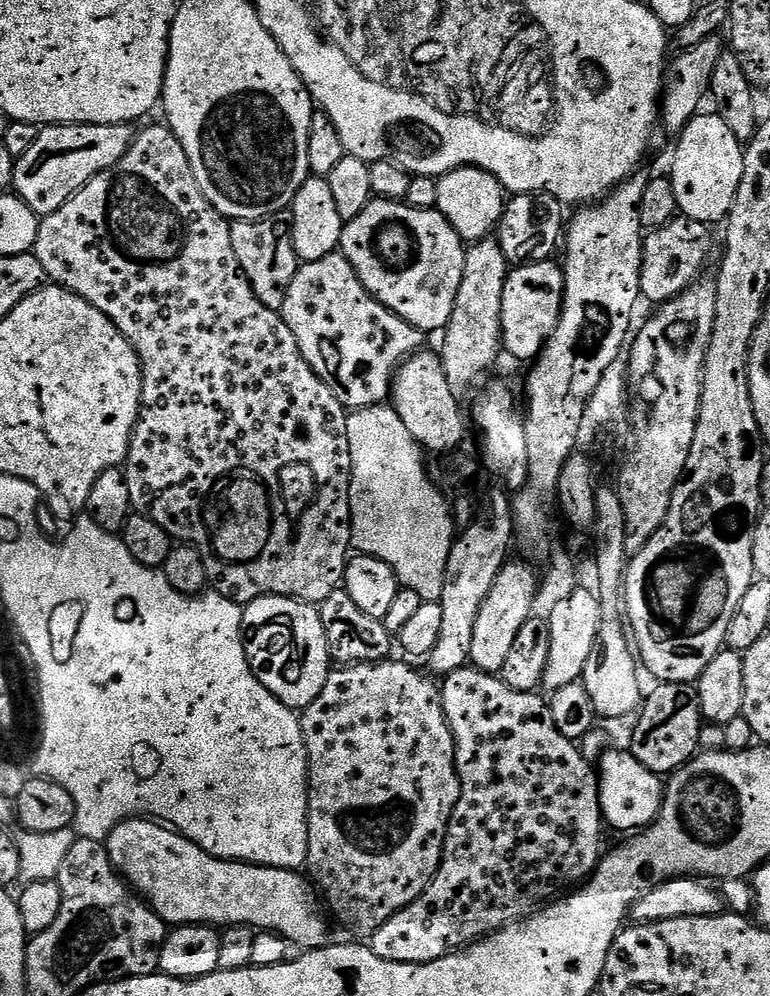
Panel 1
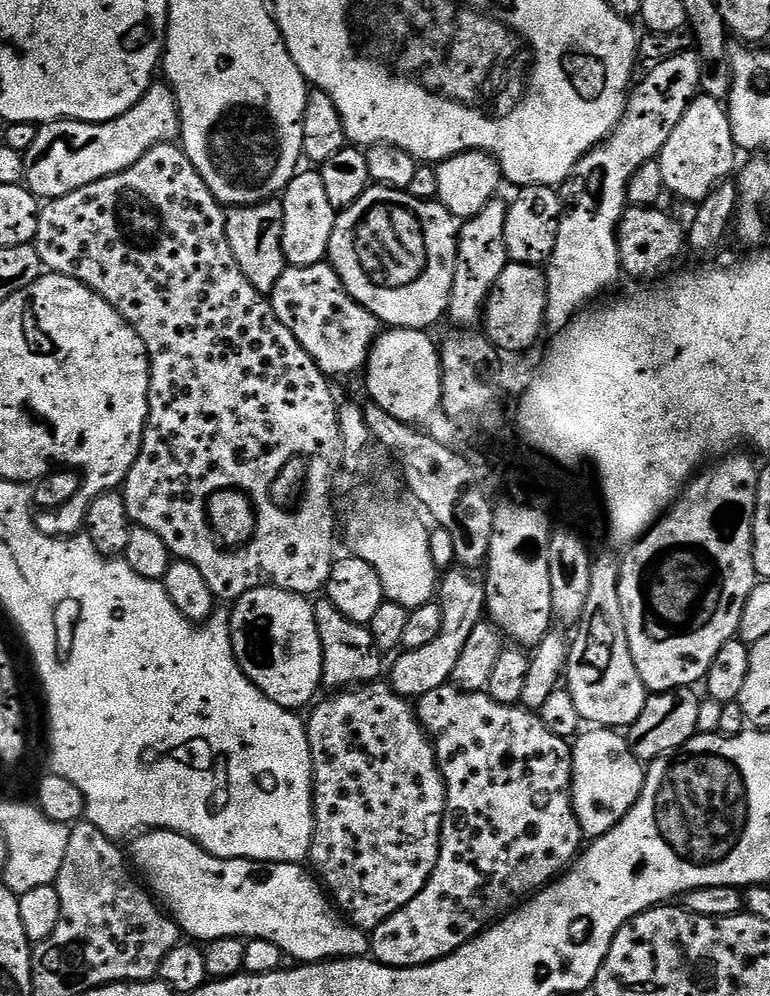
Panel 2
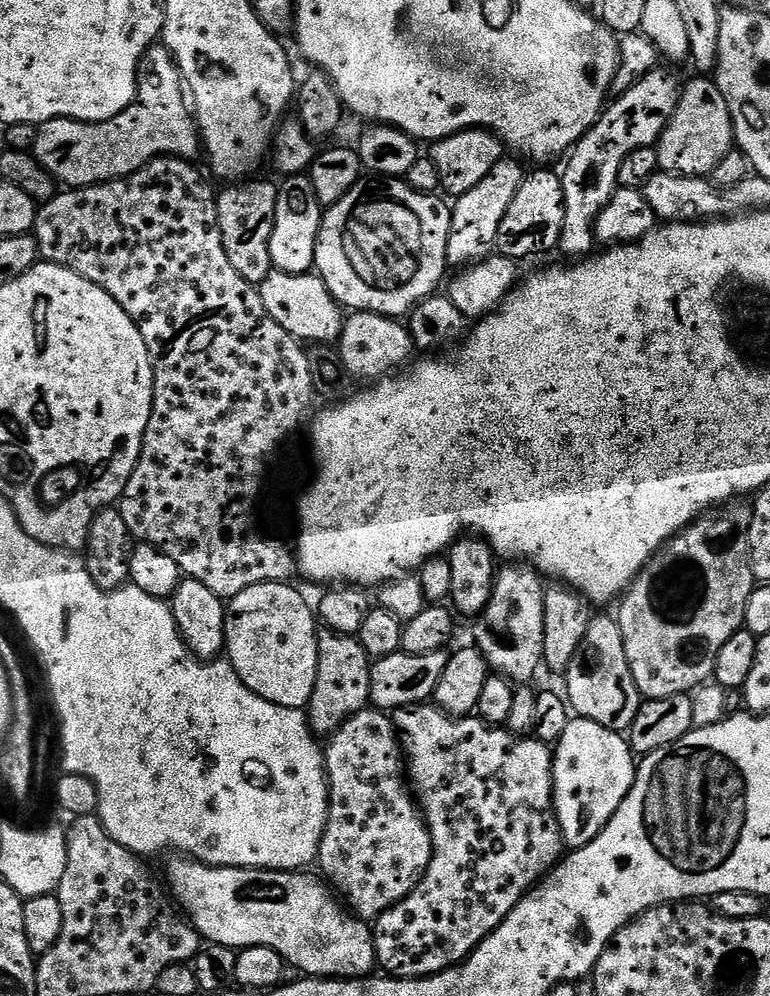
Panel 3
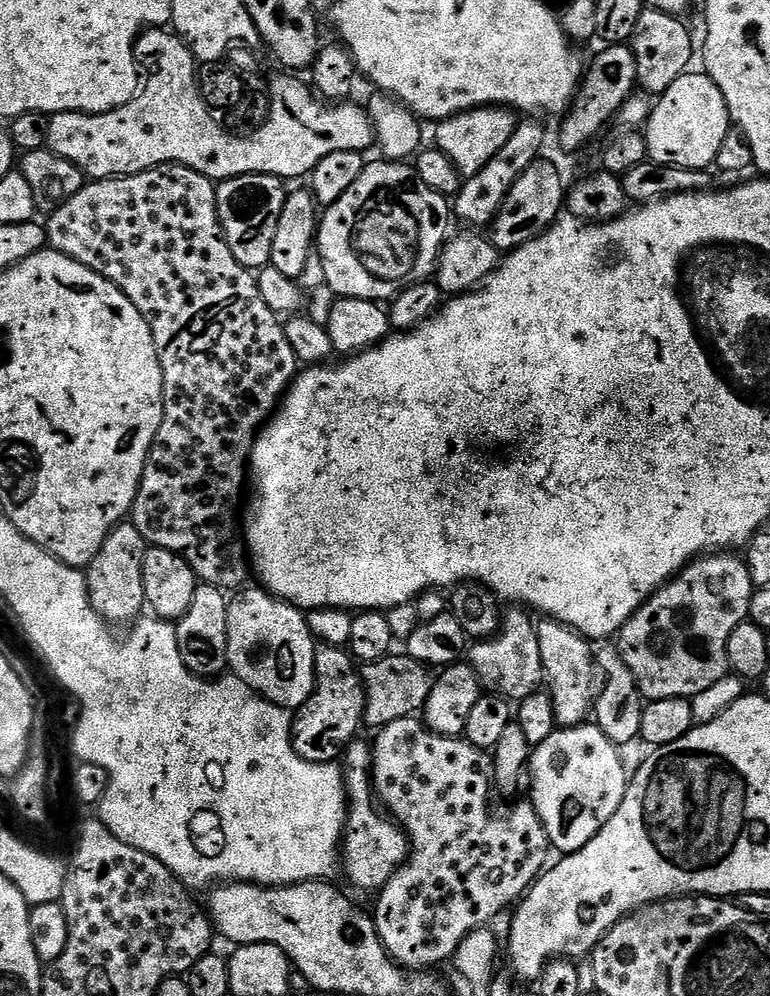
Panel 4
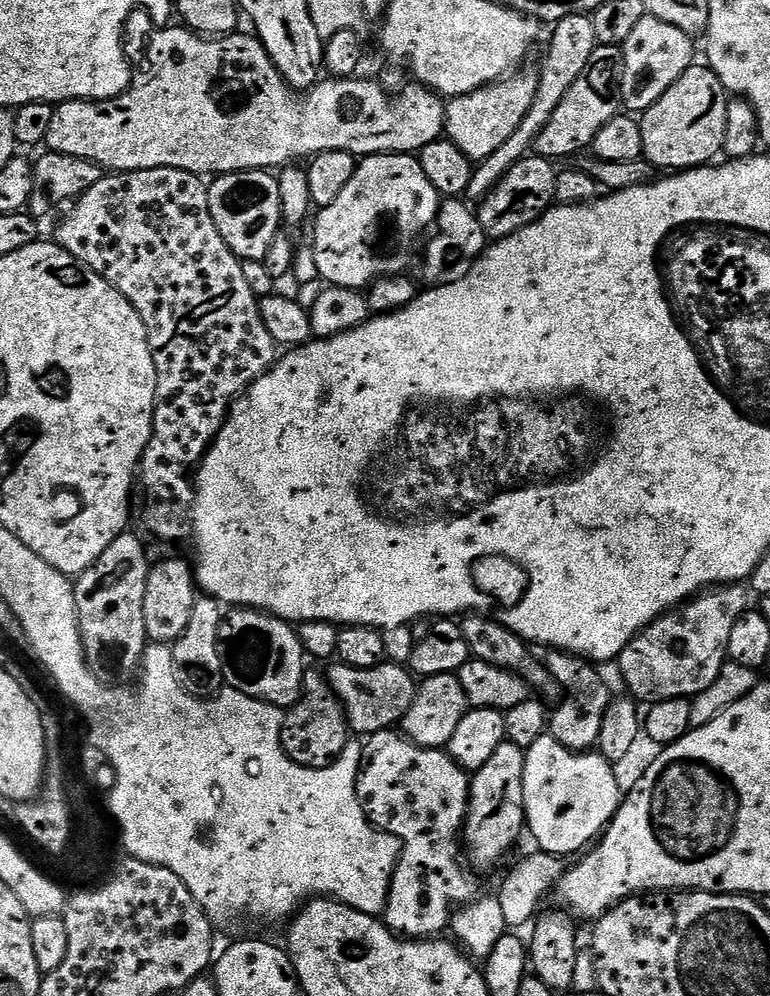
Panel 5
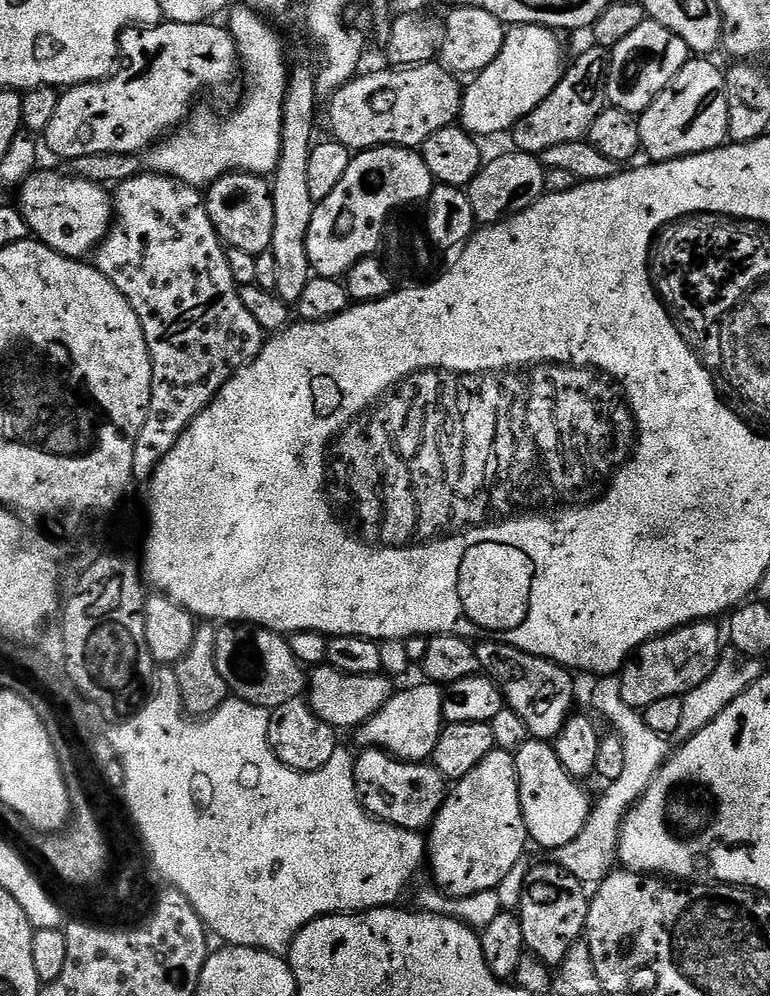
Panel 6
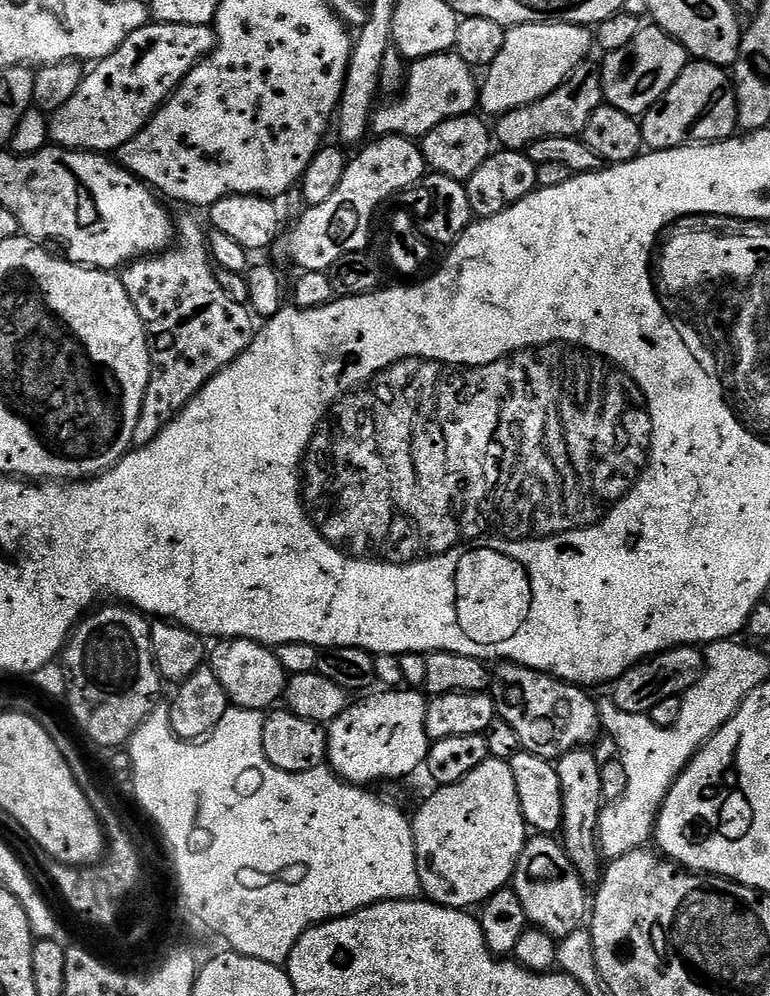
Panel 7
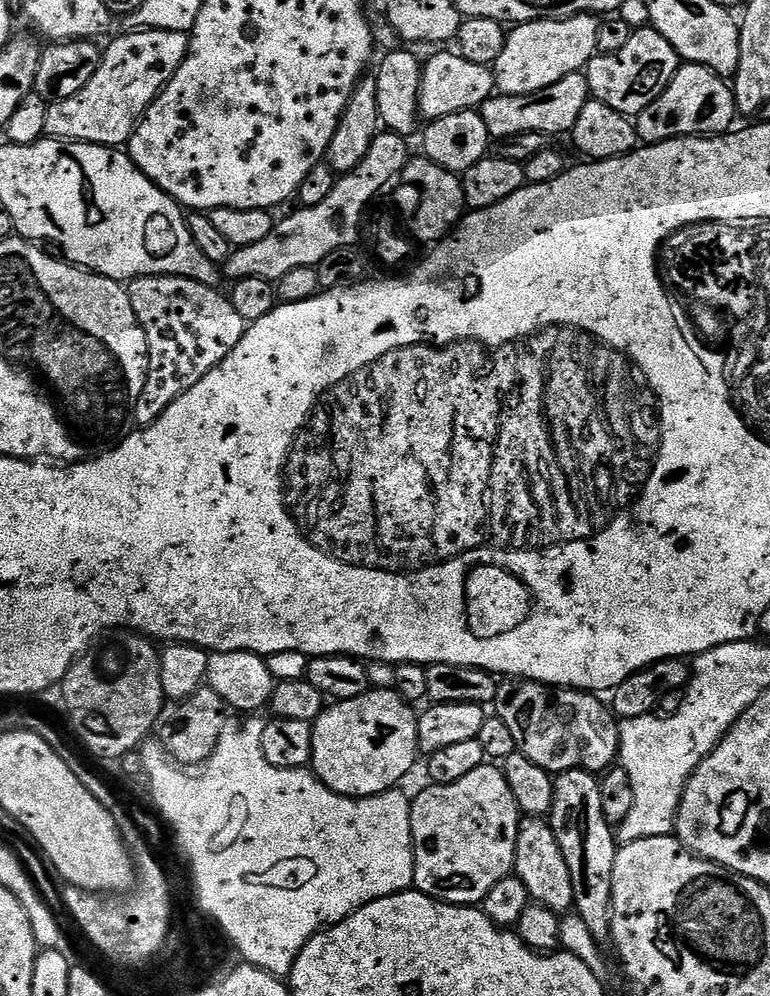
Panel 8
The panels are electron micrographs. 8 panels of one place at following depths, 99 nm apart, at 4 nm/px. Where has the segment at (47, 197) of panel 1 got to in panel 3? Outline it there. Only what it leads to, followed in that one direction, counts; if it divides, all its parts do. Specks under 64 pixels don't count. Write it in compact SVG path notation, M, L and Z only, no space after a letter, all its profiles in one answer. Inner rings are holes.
M149 48L148 53L140 60L138 76L135 100L129 108L122 110L122 114L114 118L104 120L101 124L86 124L83 120L47 120L39 125L34 149L35 158L61 185L69 189L87 188L89 184L127 178L157 158L192 158L195 152L201 151L202 141L196 126L196 117L182 83L180 68L167 48Z

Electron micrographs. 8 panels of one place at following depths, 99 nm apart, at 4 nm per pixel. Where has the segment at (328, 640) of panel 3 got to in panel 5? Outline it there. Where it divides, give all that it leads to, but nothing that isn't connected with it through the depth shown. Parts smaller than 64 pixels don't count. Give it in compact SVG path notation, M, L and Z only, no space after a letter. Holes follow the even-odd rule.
M323 671L304 673L304 691L298 702L287 709L280 731L282 750L298 766L307 768L329 768L342 754L350 738L348 720L344 708L334 694L327 675Z

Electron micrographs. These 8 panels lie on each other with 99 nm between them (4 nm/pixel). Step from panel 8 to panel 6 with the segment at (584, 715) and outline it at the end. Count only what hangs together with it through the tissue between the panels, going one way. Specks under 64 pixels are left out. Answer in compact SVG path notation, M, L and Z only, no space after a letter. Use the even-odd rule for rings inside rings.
M480 642L476 644L476 653L481 669L500 688L507 707L512 708L522 722L526 722L529 737L545 742L555 741L574 712L572 703L576 700L576 688L572 685L573 673L553 660L526 654L509 644Z

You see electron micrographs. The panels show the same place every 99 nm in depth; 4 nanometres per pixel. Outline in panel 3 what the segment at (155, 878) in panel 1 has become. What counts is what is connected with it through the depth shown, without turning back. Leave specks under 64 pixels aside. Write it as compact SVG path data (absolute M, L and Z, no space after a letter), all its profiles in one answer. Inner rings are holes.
M176 858L168 868L166 884L183 915L190 918L192 927L207 943L221 944L233 950L266 946L277 952L285 965L292 967L293 964L308 978L351 980L367 977L371 973L368 971L377 967L373 929L349 911L319 875L308 874L304 870L273 872L270 868L213 868L191 858Z

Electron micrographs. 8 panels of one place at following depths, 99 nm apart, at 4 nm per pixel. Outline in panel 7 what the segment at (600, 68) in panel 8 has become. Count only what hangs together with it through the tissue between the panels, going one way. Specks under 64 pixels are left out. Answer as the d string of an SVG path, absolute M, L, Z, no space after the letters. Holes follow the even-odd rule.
M655 26L641 27L630 46L609 52L603 59L600 81L604 84L605 101L637 118L643 117L664 97L690 63L688 51L674 37Z

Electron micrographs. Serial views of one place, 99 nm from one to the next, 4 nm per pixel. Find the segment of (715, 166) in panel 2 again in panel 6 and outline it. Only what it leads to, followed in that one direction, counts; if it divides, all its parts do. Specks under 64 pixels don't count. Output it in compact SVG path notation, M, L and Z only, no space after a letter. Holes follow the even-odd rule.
M689 58L682 66L682 70L650 102L645 112L639 113L640 121L640 147L643 155L652 162L677 160L683 156L693 156L699 152L709 152L721 147L728 140L728 81L725 73L720 73L716 64L711 64L708 58Z

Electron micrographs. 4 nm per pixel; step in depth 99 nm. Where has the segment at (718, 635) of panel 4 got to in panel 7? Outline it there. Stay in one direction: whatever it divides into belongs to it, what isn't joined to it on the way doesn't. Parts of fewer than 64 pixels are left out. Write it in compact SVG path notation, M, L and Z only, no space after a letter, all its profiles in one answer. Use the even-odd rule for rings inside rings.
M685 646L671 648L669 652L659 652L657 656L649 656L640 664L635 664L629 672L623 672L610 688L610 699L623 710L635 716L651 713L658 702L666 702L666 698L683 697L700 681L704 673L704 654L699 647Z

